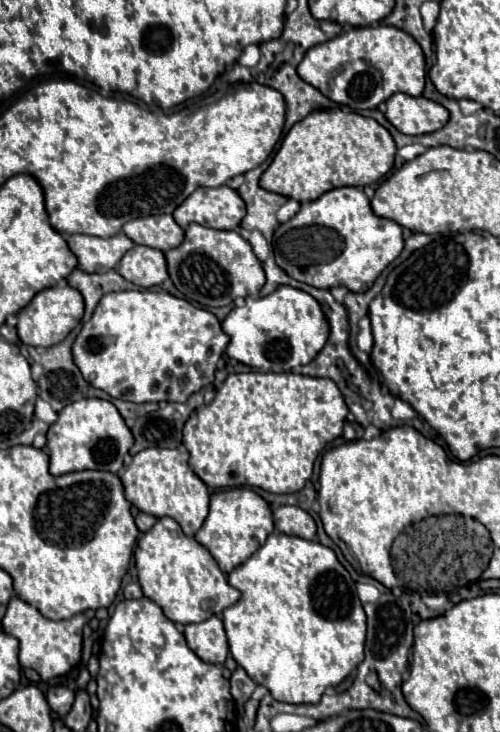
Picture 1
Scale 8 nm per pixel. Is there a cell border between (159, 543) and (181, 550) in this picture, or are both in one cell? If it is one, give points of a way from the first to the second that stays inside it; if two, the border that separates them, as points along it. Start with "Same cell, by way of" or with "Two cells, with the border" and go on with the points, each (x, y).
Same cell, by way of (165, 547)

